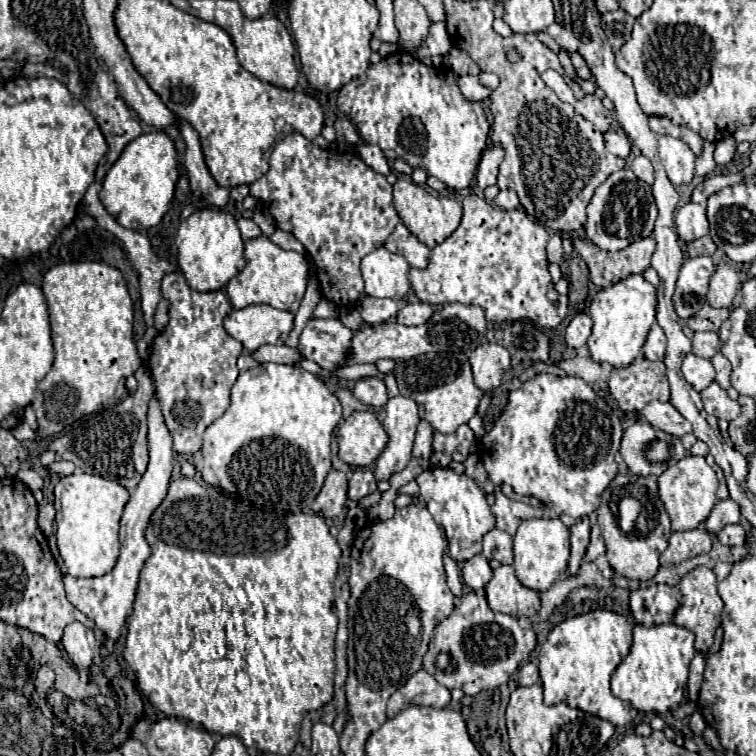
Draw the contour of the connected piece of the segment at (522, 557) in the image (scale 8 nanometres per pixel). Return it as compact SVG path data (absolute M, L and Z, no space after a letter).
M530 519L524 521L514 535L514 571L520 583L534 591L548 591L568 567L570 531L560 519Z

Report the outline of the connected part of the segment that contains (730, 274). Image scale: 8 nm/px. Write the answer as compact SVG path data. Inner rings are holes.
M718 265L712 279L710 279L710 291L708 291L708 305L712 307L732 307L734 297L740 289L740 277L736 271L732 271L728 265Z

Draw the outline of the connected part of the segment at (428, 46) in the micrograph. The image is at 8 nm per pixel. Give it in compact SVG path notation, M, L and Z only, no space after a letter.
M432 23L426 43L414 55L418 55L418 59L424 59L428 55L430 57L434 57L434 55L446 57L450 49L452 49L452 41L450 41L450 35L446 31L446 23Z

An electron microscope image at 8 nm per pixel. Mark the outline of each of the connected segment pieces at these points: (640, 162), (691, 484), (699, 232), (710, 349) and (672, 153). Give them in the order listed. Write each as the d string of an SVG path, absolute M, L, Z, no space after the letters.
M638 155L638 157L632 161L630 167L632 167L632 171L634 171L634 175L636 175L638 179L646 181L648 185L654 183L654 169L652 169L650 159L646 159L644 155Z
M686 455L676 465L668 467L658 477L658 495L660 495L664 507L666 507L668 515L670 515L672 531L696 529L702 521L706 521L712 507L716 505L716 489L718 489L716 471L706 463L704 457Z
M686 203L676 211L676 229L678 237L686 243L704 237L708 233L708 219L706 219L706 207L698 203Z
M708 331L708 333L696 333L692 341L692 353L704 359L710 359L714 353L720 351L720 339L718 333Z
M658 137L658 155L672 185L688 185L694 177L694 153L690 147L674 137Z

